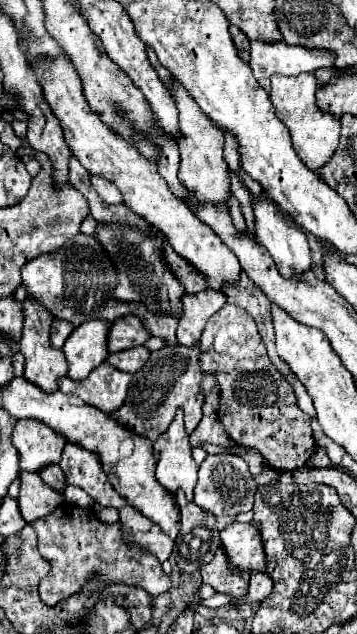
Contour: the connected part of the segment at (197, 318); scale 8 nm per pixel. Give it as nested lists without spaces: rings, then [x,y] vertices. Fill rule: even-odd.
[[[202,290],[198,294],[186,294],[182,304],[184,316],[178,322],[178,342],[194,346],[200,340],[208,318],[226,304],[226,296],[216,290]]]

